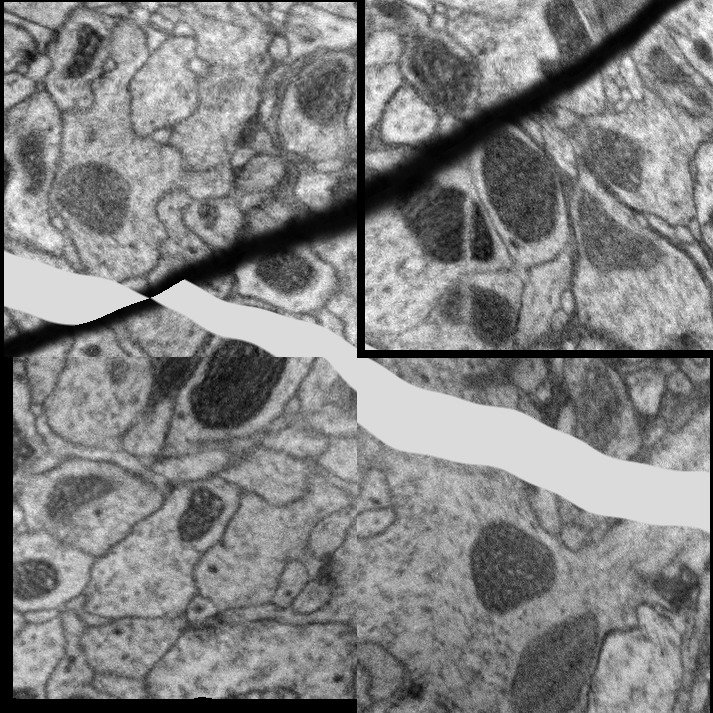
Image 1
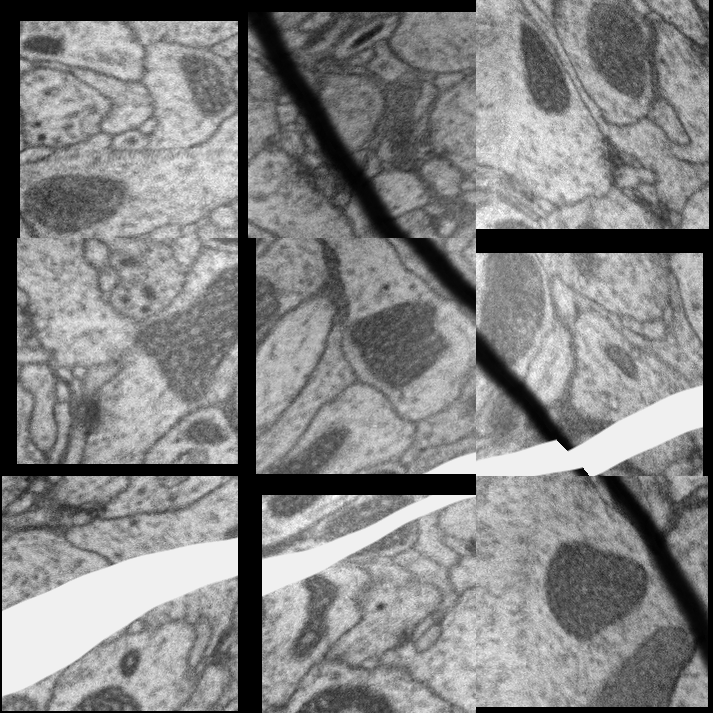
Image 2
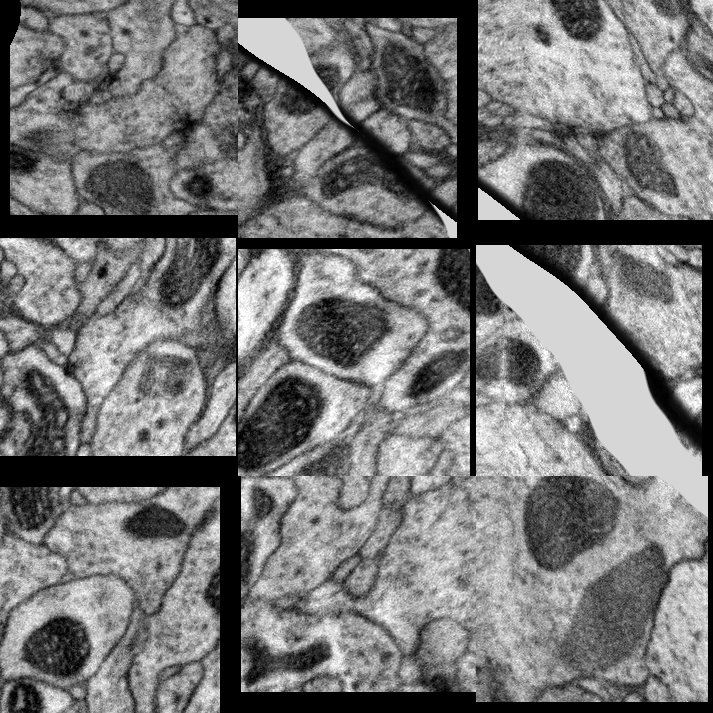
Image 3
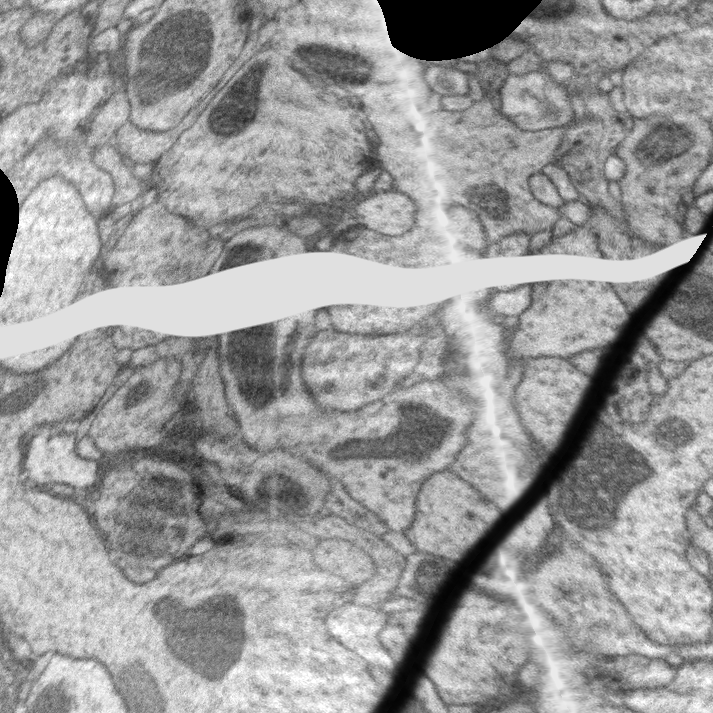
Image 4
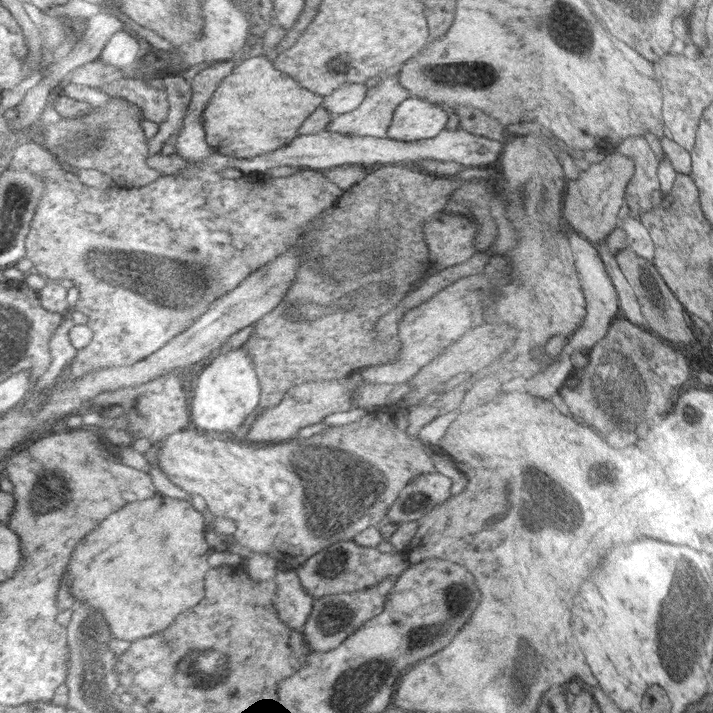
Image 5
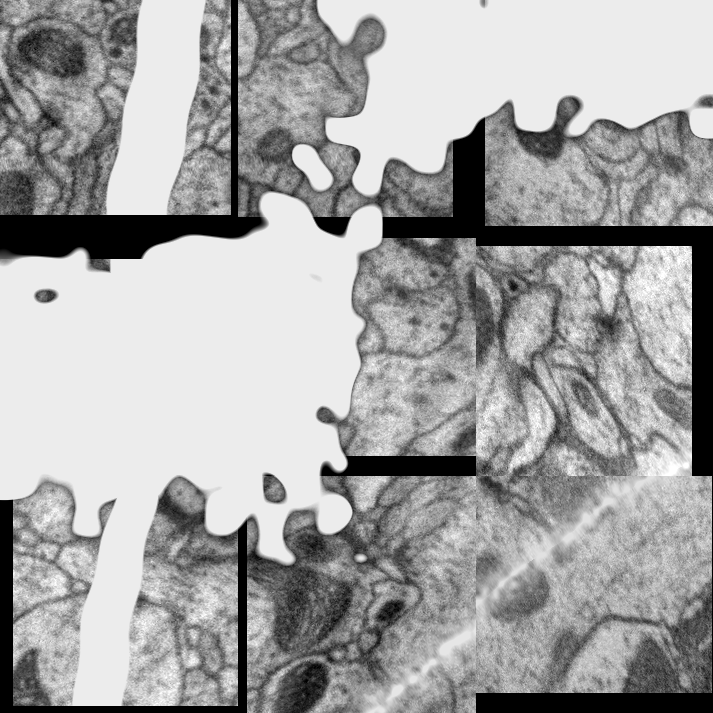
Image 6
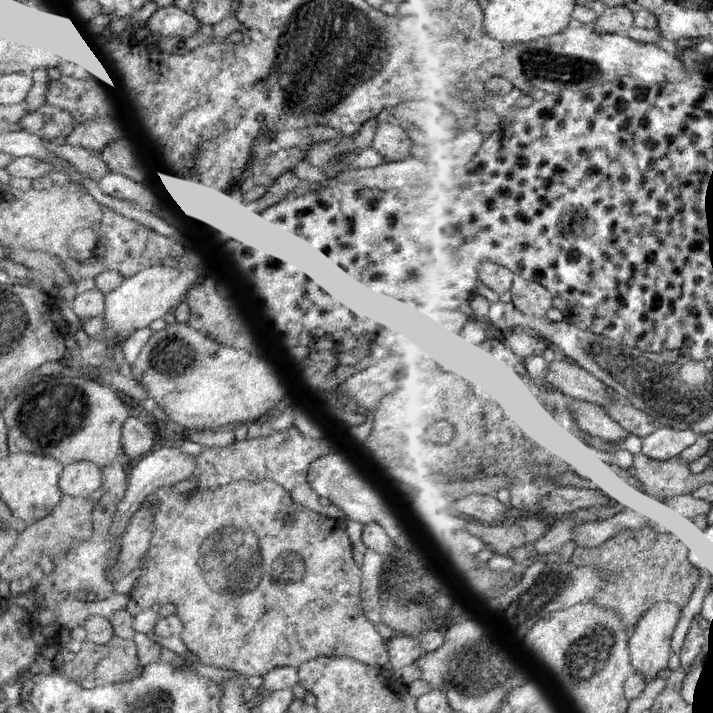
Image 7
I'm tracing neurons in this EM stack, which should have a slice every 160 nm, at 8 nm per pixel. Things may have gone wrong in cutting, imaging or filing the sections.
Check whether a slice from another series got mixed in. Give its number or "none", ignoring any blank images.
7

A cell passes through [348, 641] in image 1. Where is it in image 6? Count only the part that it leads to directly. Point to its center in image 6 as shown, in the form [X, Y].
[310, 686]

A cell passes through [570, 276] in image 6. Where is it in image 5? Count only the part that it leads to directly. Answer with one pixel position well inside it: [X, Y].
[640, 194]

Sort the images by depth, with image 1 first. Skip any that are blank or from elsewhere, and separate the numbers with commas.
1, 3, 2, 4, 6, 5

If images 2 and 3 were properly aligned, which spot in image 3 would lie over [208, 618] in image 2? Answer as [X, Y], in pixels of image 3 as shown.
[159, 568]

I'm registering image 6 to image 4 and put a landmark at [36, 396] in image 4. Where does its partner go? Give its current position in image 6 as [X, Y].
[683, 424]

